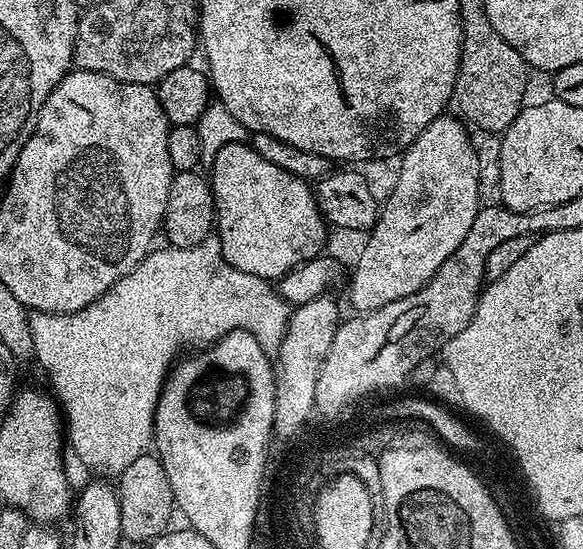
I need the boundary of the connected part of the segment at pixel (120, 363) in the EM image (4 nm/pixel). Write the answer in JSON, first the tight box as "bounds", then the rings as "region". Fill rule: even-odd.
{"bounds":[28,235,290,475],"region":[[[210,235],[202,243],[198,243],[194,247],[186,247],[185,249],[163,248],[153,248],[152,252],[146,254],[140,260],[138,267],[134,267],[134,271],[122,275],[122,279],[118,279],[118,283],[114,283],[114,287],[110,287],[102,296],[94,299],[94,303],[90,303],[78,311],[73,313],[43,313],[34,309],[28,313],[30,336],[34,338],[34,361],[35,364],[38,363],[44,368],[44,373],[48,376],[49,383],[52,384],[53,390],[51,389],[51,392],[55,394],[59,404],[62,406],[62,413],[66,418],[67,444],[70,446],[70,449],[76,452],[77,459],[86,468],[93,469],[96,472],[93,474],[96,475],[108,475],[104,473],[119,475],[126,467],[130,467],[130,463],[134,463],[134,459],[138,459],[143,453],[147,453],[153,448],[154,430],[156,427],[156,404],[174,362],[185,352],[183,349],[187,345],[207,347],[212,342],[217,341],[218,338],[225,337],[227,333],[233,333],[236,329],[244,329],[258,341],[265,353],[275,355],[279,351],[282,339],[286,335],[288,314],[290,312],[289,303],[284,300],[283,295],[273,286],[272,289],[268,286],[271,284],[265,278],[246,275],[246,271],[238,271],[238,267],[230,267],[230,263],[226,263],[226,259],[222,255],[219,236]]]}

